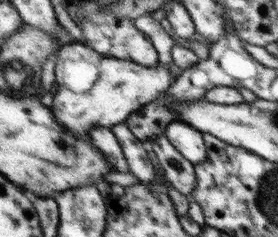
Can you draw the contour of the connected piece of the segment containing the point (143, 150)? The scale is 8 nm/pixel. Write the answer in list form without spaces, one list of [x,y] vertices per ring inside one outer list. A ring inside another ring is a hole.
[[[125,122],[112,125],[111,131],[122,148],[129,172],[136,176],[140,184],[154,185],[156,183],[155,170],[147,155],[147,144],[140,141]]]

